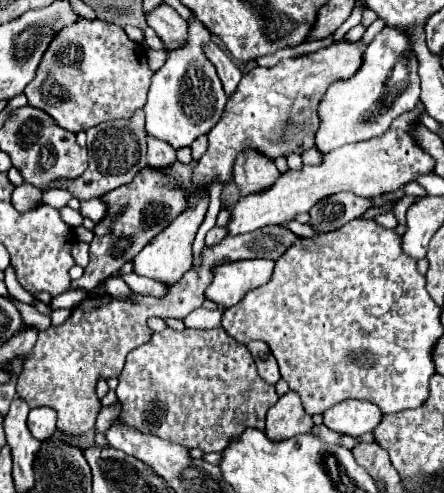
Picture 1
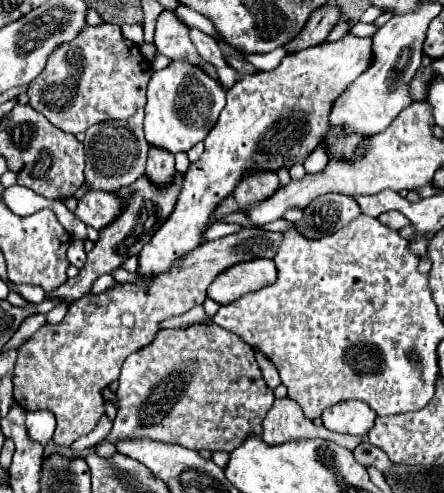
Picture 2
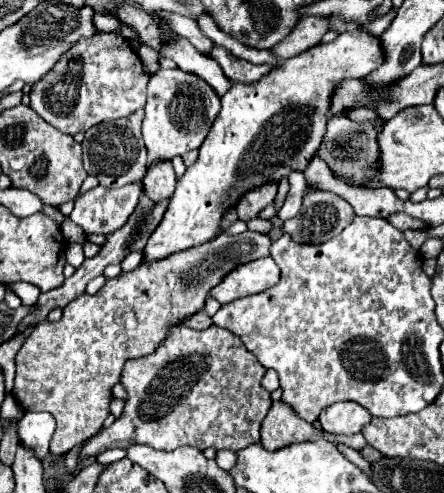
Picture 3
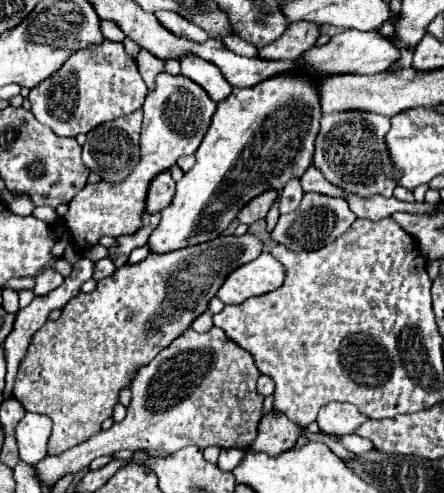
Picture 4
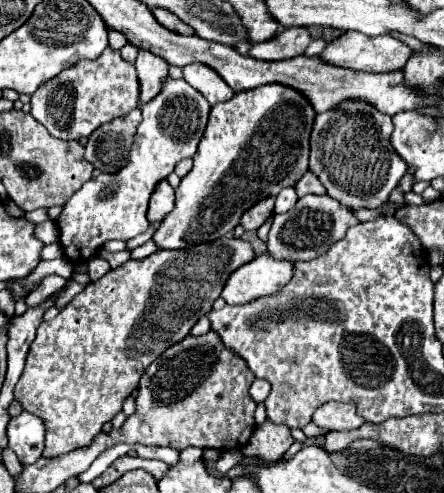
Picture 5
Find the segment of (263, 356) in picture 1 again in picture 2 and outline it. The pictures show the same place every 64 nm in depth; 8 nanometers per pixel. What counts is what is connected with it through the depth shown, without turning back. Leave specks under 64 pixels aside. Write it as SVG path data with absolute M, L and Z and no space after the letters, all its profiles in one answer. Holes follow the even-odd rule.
M256 352L256 360L258 360L260 368L262 368L262 376L264 376L264 380L266 380L266 386L268 386L270 390L274 390L276 386L280 386L280 376L278 376L274 364L268 364L268 360L264 360L264 358L260 356L260 352Z

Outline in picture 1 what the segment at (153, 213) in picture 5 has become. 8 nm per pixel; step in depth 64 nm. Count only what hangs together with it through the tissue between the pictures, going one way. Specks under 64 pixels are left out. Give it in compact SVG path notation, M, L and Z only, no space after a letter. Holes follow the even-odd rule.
M148 136L148 166L152 170L164 170L176 162L176 150L170 144L164 144L162 140L152 140Z

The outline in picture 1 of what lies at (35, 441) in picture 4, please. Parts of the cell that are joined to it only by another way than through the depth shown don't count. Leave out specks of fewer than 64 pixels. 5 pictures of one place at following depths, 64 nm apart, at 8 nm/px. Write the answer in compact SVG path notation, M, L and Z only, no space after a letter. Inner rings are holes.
M34 408L28 414L28 428L36 440L48 440L56 430L56 412L52 408Z

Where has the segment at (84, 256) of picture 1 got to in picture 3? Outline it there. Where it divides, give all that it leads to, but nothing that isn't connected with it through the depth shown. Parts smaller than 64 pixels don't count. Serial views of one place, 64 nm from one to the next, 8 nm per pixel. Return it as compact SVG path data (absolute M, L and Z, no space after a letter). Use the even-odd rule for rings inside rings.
M68 244L68 246L66 246L66 252L64 252L64 256L66 256L66 262L68 262L70 266L78 268L78 266L84 262L82 244Z

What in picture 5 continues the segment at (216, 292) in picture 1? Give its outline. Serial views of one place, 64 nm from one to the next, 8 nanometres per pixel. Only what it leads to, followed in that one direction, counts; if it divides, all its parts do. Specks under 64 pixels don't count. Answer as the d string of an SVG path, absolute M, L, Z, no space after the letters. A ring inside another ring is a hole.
M254 256L228 278L222 298L226 304L246 304L270 296L292 280L292 262L278 262L266 256Z

